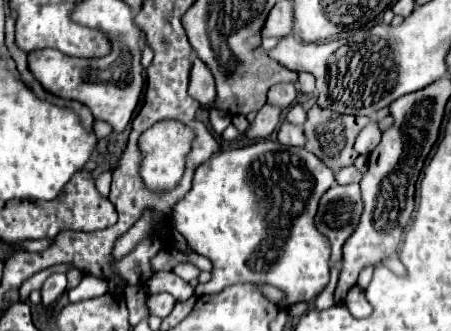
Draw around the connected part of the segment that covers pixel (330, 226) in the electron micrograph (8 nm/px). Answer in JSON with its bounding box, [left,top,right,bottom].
[315,184,363,260]

